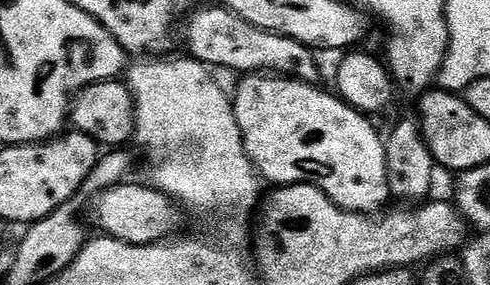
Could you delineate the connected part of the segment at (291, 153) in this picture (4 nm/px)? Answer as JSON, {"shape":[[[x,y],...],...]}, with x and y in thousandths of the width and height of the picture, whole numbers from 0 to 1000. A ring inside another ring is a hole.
{"shape":[[[522,253],[486,277],[488,305],[482,309],[480,330],[476,316],[476,368],[480,375],[480,418],[488,439],[488,460],[496,481],[496,516],[506,554],[512,558],[520,593],[529,600],[539,628],[545,625],[553,639],[561,639],[563,656],[604,653],[610,639],[629,639],[633,653],[655,660],[655,674],[663,674],[663,688],[678,695],[688,719],[700,737],[718,737],[731,751],[769,751],[776,747],[792,719],[798,695],[798,663],[790,642],[790,516],[786,509],[784,474],[771,470],[757,446],[759,418],[747,400],[737,400],[722,386],[718,372],[710,372],[698,344],[682,326],[665,330],[659,316],[649,316],[649,298],[631,288],[608,288],[604,274],[582,274],[576,267],[547,267],[537,253]]]}

